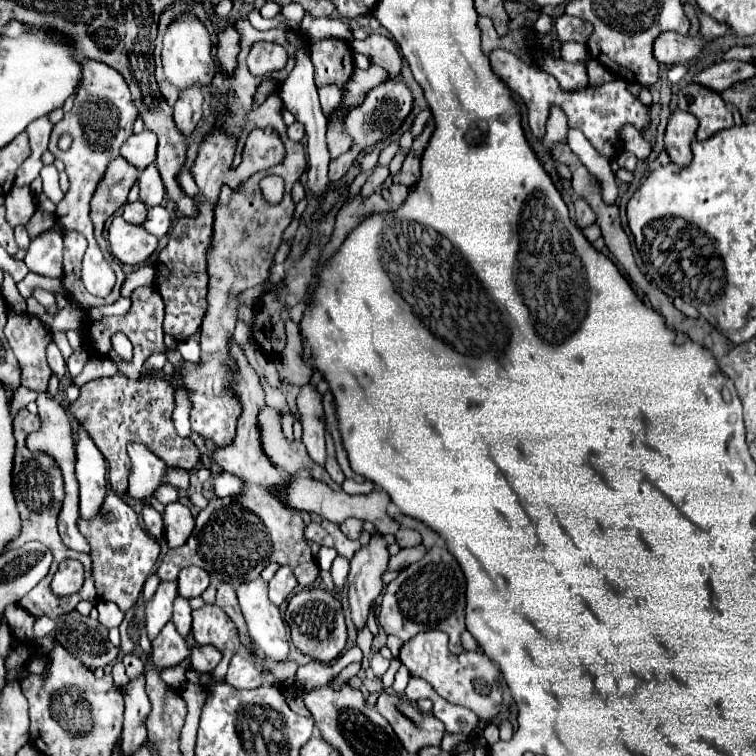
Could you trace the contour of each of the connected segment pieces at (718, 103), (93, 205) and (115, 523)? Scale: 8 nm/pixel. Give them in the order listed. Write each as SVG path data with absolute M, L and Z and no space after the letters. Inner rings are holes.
M691 83L679 91L679 109L691 111L699 119L699 141L705 141L711 135L733 127L733 115L723 103L721 95L699 85Z
M115 157L107 171L103 173L95 193L90 201L90 219L93 219L94 236L104 254L104 257L111 256L111 250L104 239L103 227L105 221L127 203L129 189L137 181L137 169L123 157Z
M109 493L99 517L95 521L79 519L79 531L91 545L91 559L93 559L93 579L97 587L97 595L105 601L113 601L123 613L127 613L139 599L147 577L151 575L157 557L159 557L159 543L145 533L139 525L137 513L115 493Z

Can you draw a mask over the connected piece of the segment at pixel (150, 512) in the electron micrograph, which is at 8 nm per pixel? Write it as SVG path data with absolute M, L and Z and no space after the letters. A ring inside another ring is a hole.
M149 503L143 507L141 515L143 515L143 523L145 523L147 531L149 531L157 541L161 541L161 539L163 539L163 517L161 517Z

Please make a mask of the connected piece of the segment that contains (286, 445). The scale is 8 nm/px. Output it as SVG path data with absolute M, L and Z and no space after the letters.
M263 407L257 415L259 433L261 433L261 447L267 459L277 467L291 475L307 471L313 479L321 479L327 485L335 483L323 465L311 461L305 445L301 441L287 441L281 429L281 413L273 407Z

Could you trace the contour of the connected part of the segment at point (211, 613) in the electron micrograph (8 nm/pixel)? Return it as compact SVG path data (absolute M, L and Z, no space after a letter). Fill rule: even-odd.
M203 605L201 609L193 611L193 631L191 633L197 643L215 645L223 653L221 663L213 671L213 677L217 681L223 681L231 657L241 647L235 623L223 613L223 609L219 609L219 605Z

